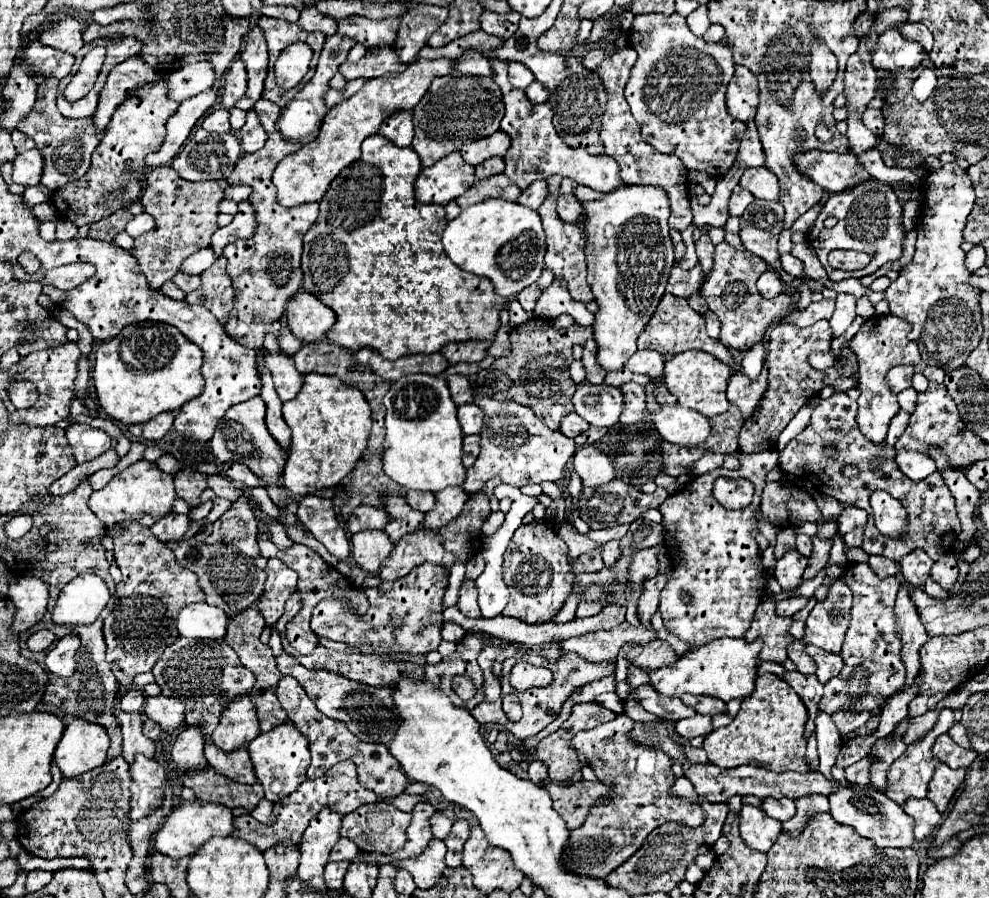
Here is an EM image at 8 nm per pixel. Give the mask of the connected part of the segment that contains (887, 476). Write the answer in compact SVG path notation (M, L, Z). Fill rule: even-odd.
M834 393L832 397L828 399L822 399L818 403L818 407L812 411L812 421L810 425L800 433L796 435L786 447L784 451L780 451L780 463L778 467L786 473L794 473L802 479L808 479L812 481L824 495L828 497L834 497L838 499L840 503L846 503L846 505L852 505L852 507L860 507L864 511L868 511L868 527L864 531L864 543L862 543L862 549L868 553L868 555L884 555L888 559L894 559L894 561L900 561L908 551L912 549L924 549L934 561L952 551L952 545L956 543L956 537L960 533L960 521L956 517L956 507L954 507L954 499L952 499L952 493L948 491L942 475L938 471L934 471L930 477L922 479L922 481L912 481L908 479L898 467L896 467L896 461L894 461L894 447L890 445L874 445L872 441L864 439L864 435L860 435L860 429L856 425L856 401L850 399L846 393ZM826 447L832 447L834 455L826 455ZM850 463L850 465L858 465L860 471L864 471L864 477L856 477L856 479L846 479L842 477L842 467ZM874 489L884 489L888 491L894 499L898 499L902 503L902 507L908 511L908 527L906 527L906 533L898 539L892 539L892 537L886 537L886 535L880 535L880 531L876 529L874 525L874 515L872 515L872 509L870 509L870 503L868 503L868 497Z

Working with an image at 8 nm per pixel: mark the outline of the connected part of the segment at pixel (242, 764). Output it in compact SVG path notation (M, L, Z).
M206 745L204 749L204 755L208 759L208 765L218 771L220 775L236 781L236 783L248 783L248 785L254 785L258 779L256 779L256 771L252 767L252 761L248 757L248 751L246 747L232 753L232 755L226 755L224 751L220 751L218 747L214 745Z

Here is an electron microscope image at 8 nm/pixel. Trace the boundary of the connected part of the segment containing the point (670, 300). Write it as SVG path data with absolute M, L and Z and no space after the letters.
M666 293L660 299L650 323L638 335L638 349L654 349L654 351L660 351L662 355L668 355L668 357L674 357L676 353L682 353L682 351L688 351L688 349L698 349L698 351L706 351L706 353L714 355L716 359L720 359L722 363L726 363L732 369L738 367L734 355L718 339L712 339L706 333L704 317L700 313L696 313L684 297L676 297L676 295L670 295L670 293Z

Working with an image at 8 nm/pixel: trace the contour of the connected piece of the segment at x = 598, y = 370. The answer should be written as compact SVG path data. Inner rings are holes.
M588 339L586 345L584 345L582 363L584 363L584 369L586 369L586 381L588 383L602 383L604 381L606 371L596 361L596 341L594 339Z

